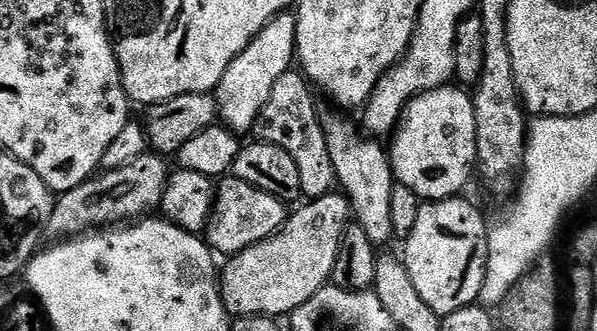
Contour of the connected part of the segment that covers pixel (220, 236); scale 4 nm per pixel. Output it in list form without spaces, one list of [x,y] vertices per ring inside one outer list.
[[[226,177],[217,184],[214,192],[214,204],[206,222],[204,242],[219,256],[239,255],[244,249],[281,231],[287,218],[288,207],[281,199],[272,197],[272,193],[264,193],[264,189],[256,189],[239,179]]]

